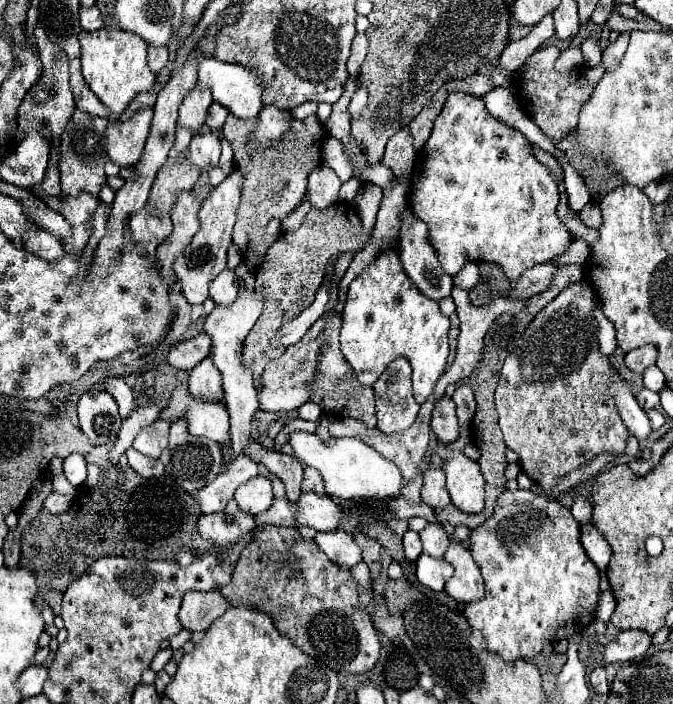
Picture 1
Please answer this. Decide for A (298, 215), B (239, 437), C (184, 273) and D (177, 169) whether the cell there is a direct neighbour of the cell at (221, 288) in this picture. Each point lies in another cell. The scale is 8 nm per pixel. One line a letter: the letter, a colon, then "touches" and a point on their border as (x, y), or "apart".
A: apart
B: touches (232, 303)
C: touches (213, 280)
D: apart

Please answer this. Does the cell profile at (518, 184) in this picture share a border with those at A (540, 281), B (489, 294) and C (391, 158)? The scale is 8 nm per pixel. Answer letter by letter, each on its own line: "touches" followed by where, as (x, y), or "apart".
A: touches (530, 267)
B: touches (506, 276)
C: touches (413, 168)

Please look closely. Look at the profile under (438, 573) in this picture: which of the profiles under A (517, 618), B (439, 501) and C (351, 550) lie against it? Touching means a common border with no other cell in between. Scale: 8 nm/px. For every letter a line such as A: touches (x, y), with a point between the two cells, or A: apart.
A: apart
B: apart
C: apart

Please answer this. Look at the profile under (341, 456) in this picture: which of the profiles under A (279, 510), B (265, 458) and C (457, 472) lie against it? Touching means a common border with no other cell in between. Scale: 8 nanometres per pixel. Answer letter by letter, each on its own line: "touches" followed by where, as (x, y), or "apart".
A: apart
B: touches (299, 460)
C: apart

